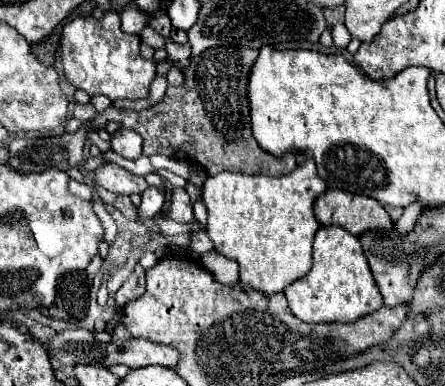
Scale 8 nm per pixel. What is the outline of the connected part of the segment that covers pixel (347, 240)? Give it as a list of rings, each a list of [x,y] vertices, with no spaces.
[[[340,226],[318,228],[314,236],[314,264],[312,270],[286,286],[284,290],[288,298],[288,306],[296,318],[302,322],[354,322],[360,316],[366,316],[382,306],[380,292],[376,290],[376,282],[372,272],[368,270],[368,262],[364,260],[364,252],[360,250],[360,242],[356,236],[346,232]]]

